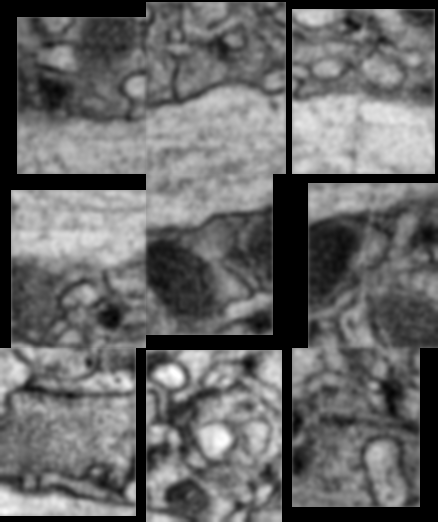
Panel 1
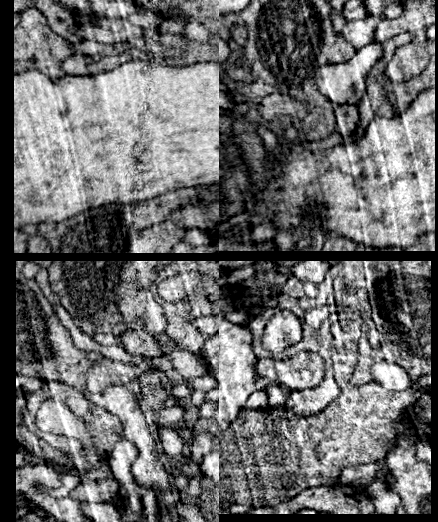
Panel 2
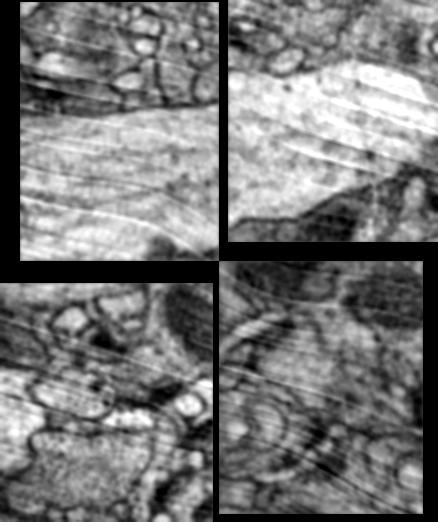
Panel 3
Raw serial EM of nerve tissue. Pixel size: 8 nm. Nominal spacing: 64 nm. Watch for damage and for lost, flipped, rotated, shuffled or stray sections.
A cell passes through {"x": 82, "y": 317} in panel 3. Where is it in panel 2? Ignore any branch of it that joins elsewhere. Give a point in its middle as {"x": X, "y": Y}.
{"x": 314, "y": 270}

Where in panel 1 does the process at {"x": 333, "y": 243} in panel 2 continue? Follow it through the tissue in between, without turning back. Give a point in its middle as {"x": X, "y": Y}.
{"x": 136, "y": 281}

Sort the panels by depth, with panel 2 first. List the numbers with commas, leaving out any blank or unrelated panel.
2, 1, 3

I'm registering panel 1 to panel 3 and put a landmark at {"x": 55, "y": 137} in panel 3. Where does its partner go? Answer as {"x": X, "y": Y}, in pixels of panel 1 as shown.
{"x": 57, "y": 134}

